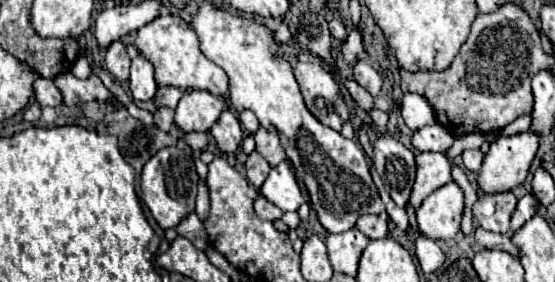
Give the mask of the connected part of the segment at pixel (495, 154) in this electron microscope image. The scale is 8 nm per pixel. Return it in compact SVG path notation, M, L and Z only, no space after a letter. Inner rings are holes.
M529 131L513 135L513 137L499 137L497 141L493 141L491 149L485 153L481 169L477 173L479 191L485 195L493 195L493 193L511 191L517 185L521 185L529 173L529 167L537 153L537 147L539 147L539 135L533 135Z

